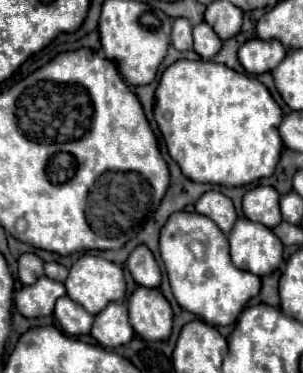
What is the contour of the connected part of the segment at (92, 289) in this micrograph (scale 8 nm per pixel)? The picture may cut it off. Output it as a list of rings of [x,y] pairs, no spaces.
[[[80,256],[64,282],[68,296],[82,304],[90,314],[98,314],[108,302],[124,300],[126,278],[122,266],[100,256]]]

